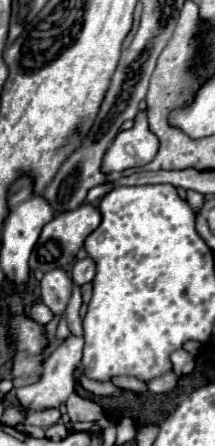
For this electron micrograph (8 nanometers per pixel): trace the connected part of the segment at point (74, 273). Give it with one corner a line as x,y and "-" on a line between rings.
87,256
87,258
83,258
83,260
77,260
77,264
75,264
73,270
71,270
71,278
73,278
73,282
79,284
79,286
91,282
91,280
95,278
95,262
93,262
93,258

